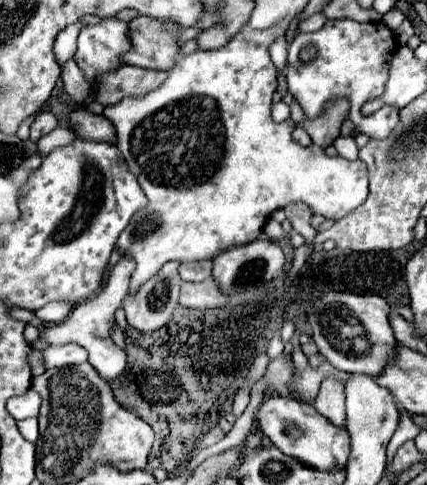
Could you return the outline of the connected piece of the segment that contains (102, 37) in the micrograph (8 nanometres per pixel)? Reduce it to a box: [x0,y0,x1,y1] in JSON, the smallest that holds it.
[74,17,132,85]

